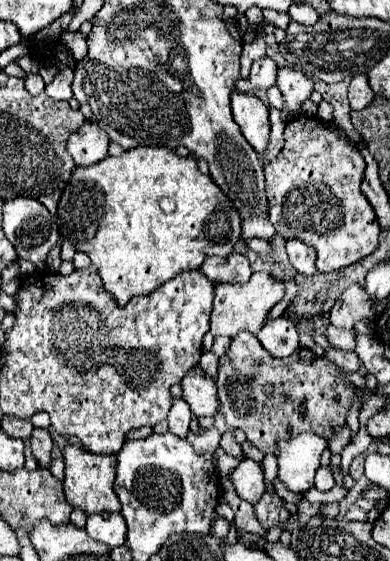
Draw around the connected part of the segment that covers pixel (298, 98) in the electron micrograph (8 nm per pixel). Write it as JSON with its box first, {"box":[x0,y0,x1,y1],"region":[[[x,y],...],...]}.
{"box":[277,68,315,120],"region":[[[277,68],[277,86],[285,98],[285,106],[281,110],[283,120],[289,120],[287,116],[295,116],[301,112],[301,104],[311,96],[315,84],[309,76],[299,70]]]}

